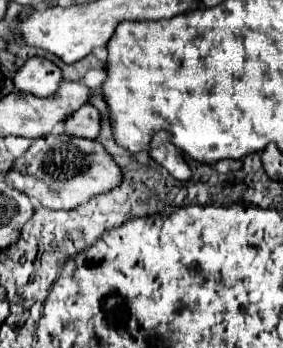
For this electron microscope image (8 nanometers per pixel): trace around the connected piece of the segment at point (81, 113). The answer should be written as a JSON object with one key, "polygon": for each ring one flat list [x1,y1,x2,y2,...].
{"polygon":[[83,105,65,119,65,135,95,139,99,135,99,113,91,105]]}

